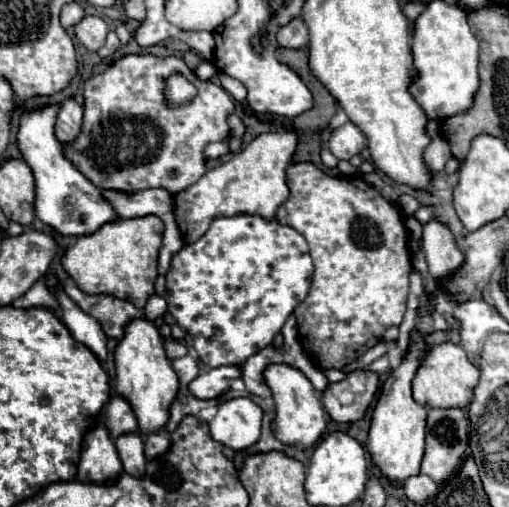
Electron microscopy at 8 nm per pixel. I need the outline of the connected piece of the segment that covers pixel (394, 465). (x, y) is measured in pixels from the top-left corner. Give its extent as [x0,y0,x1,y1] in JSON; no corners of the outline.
[366,332,428,486]

